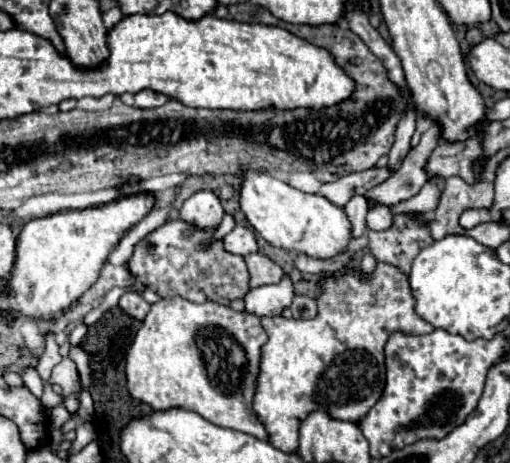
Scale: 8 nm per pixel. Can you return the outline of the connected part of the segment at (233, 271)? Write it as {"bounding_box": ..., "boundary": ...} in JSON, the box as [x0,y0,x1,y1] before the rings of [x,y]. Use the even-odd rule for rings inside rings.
{"bounding_box":[129,220,249,304],"boundary":[[[173,220],[157,230],[149,232],[137,246],[129,260],[129,268],[137,282],[157,292],[161,298],[181,296],[189,302],[213,300],[217,304],[229,304],[235,298],[243,298],[249,290],[249,272],[243,256],[235,256],[223,250],[221,242],[213,242],[209,250],[201,250],[201,240],[211,238],[211,230],[199,230],[183,220]]]}

